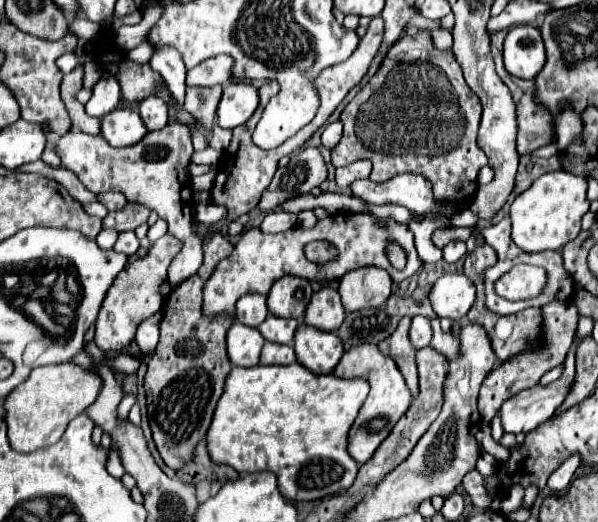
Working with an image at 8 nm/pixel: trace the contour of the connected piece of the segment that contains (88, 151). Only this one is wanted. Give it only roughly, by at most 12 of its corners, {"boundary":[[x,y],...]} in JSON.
{"boundary":[[187,127],[127,149],[71,129],[55,143],[89,191],[147,205],[185,243],[169,285],[197,273]]}

